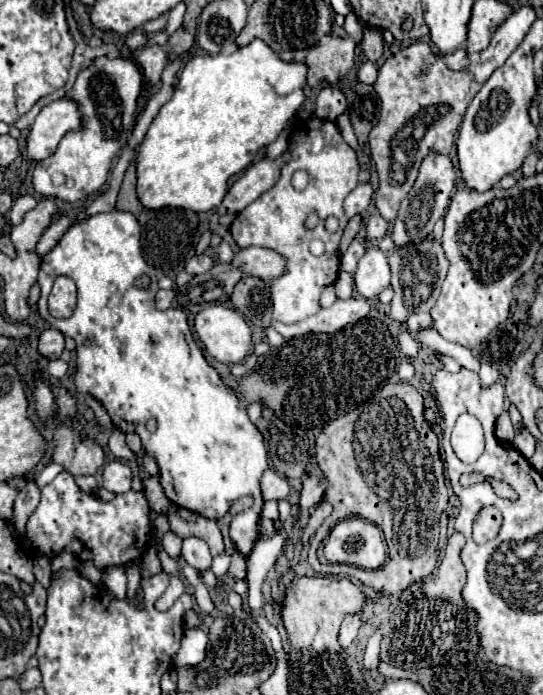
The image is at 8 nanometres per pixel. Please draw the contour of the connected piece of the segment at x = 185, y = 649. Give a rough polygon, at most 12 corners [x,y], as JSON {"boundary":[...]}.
{"boundary":[[200,628],[184,632],[176,666],[204,660],[208,634]]}

